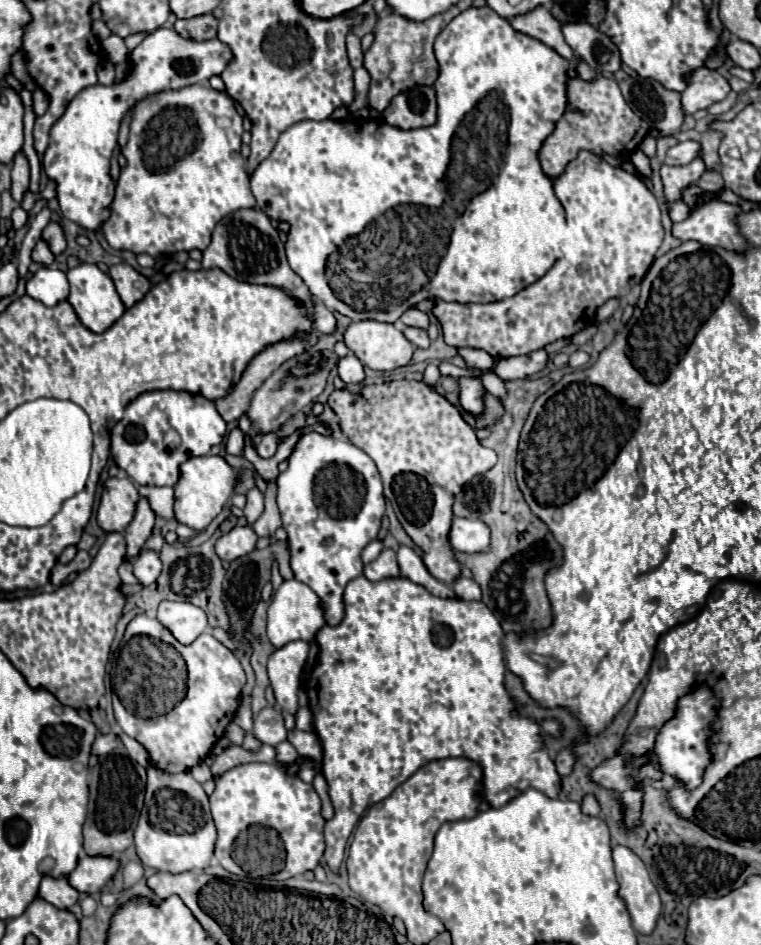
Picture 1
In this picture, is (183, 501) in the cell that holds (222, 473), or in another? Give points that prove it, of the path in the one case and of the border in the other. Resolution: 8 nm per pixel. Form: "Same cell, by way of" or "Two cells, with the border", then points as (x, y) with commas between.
Same cell, by way of (203, 491)

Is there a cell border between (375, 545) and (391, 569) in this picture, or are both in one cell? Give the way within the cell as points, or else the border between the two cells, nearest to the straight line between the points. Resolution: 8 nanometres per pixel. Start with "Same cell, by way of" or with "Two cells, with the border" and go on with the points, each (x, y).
Two cells, with the border (365, 565), (369, 564), (370, 562), (373, 562), (374, 560), (377, 560), (378, 556), (380, 556), (380, 554), (385, 549)

